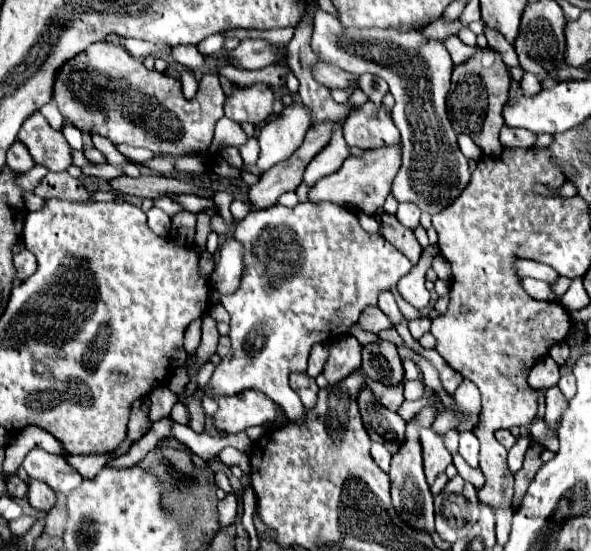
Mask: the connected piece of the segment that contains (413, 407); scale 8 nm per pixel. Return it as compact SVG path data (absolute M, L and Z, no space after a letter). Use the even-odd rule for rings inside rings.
M434 394L429 398L421 398L416 401L404 400L397 413L406 421L410 421L414 418L414 415L420 411L420 409L430 406L437 410L437 395Z

